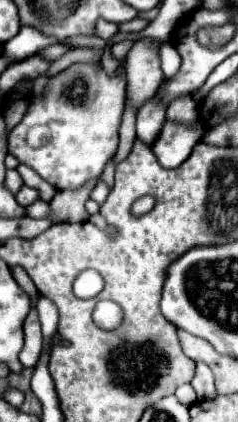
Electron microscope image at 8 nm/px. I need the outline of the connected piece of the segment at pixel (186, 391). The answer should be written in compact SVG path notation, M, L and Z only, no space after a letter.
M181 385L181 387L175 391L175 397L177 397L179 403L183 403L183 405L193 405L193 403L197 401L195 391L193 391L191 385Z

